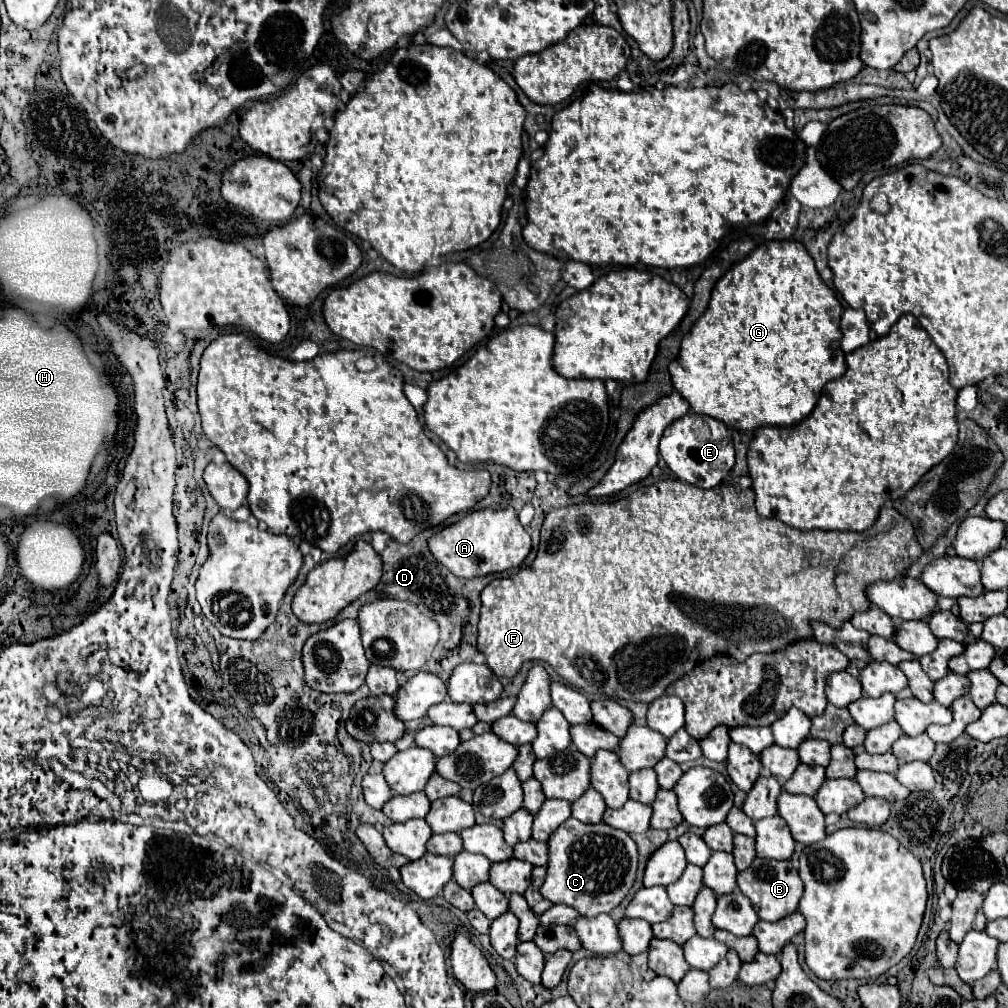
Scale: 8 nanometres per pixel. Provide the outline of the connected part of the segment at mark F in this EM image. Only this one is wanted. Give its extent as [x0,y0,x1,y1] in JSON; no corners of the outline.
[477,476,923,702]

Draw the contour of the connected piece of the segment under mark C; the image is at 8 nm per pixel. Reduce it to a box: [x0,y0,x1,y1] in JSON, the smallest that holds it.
[539,818,637,916]

